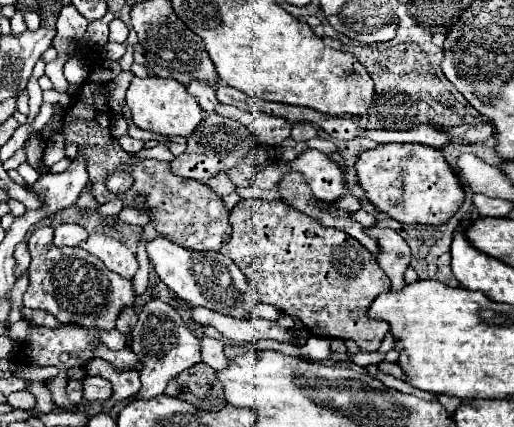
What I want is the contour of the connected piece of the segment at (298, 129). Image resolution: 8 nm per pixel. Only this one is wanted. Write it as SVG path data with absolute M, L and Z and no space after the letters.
M294 123L292 125L292 139L298 143L304 143L308 139L318 137L318 131L310 123Z

